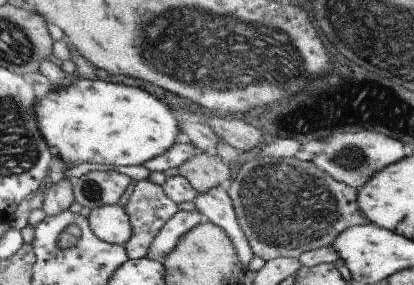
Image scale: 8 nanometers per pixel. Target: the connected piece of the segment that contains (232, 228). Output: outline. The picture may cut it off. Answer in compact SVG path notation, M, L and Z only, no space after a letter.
M217 185L217 187L209 189L207 193L198 193L194 205L206 221L222 227L230 234L233 247L237 251L237 257L241 259L243 265L248 265L254 256L248 239L245 238L245 234L239 227L237 215L234 213L234 206L231 205L228 186Z

